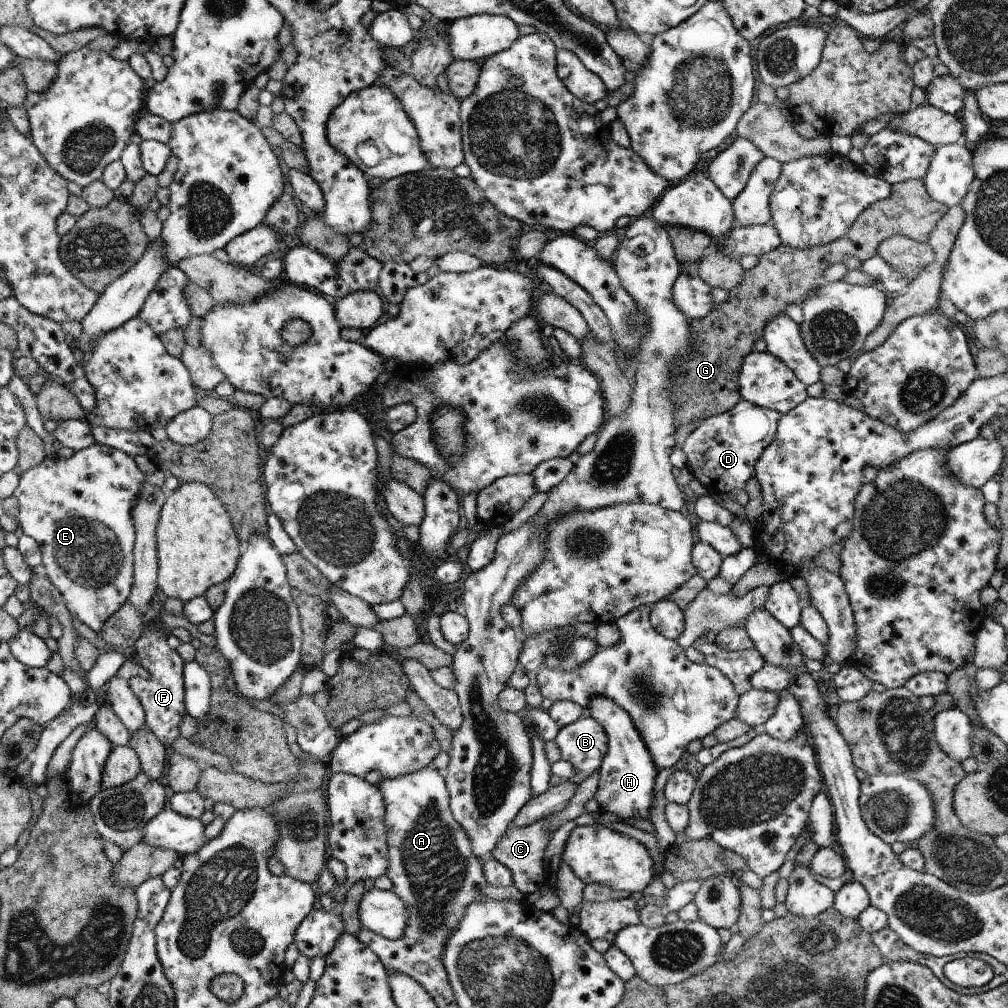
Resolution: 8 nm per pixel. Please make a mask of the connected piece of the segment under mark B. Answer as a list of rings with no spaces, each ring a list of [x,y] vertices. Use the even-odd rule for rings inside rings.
[[[589,714],[563,726],[554,742],[560,749],[561,758],[568,760],[580,775],[573,778],[578,784],[599,770],[608,750],[606,731]]]

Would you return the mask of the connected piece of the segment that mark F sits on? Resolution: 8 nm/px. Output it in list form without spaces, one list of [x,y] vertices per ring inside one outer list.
[[[156,603],[146,609],[143,614],[145,618],[144,632],[137,644],[134,645],[136,648],[134,654],[136,658],[140,659],[139,665],[150,672],[150,678],[142,678],[137,675],[128,679],[128,684],[145,710],[146,726],[156,734],[162,744],[169,747],[178,736],[183,735],[180,732],[180,724],[182,724],[182,718],[187,714],[184,704],[185,682],[183,677],[183,668],[186,662],[178,654],[178,651],[169,645],[168,640],[172,629],[166,628],[164,624],[161,627],[153,626],[156,622],[160,622],[162,610]]]

